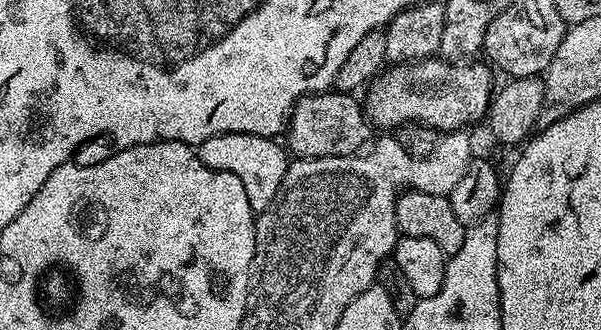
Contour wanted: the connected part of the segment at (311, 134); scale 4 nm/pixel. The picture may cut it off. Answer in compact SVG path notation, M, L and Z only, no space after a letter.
M327 91L301 97L290 111L288 149L295 158L349 157L367 148L372 126L365 108L354 93Z

